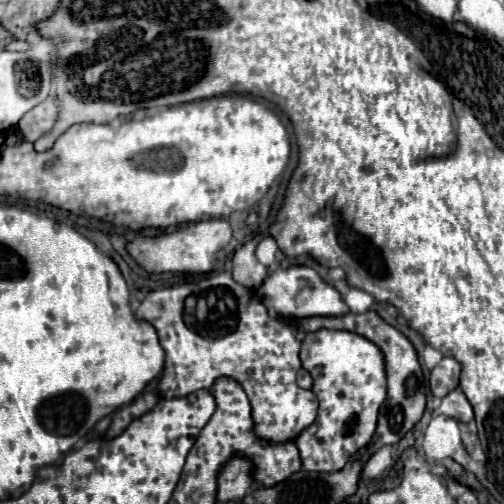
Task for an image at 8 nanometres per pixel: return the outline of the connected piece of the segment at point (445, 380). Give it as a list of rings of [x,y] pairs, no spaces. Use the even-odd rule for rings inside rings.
[[[444,357],[430,373],[430,391],[434,397],[444,397],[448,391],[458,387],[460,363],[452,357]]]

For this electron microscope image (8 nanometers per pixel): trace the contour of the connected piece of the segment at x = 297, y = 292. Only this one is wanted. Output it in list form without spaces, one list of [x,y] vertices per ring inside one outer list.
[[[294,265],[288,269],[274,271],[266,277],[262,287],[258,289],[258,297],[268,307],[272,317],[312,317],[312,315],[344,315],[348,313],[348,305],[344,303],[338,289],[326,283],[312,267]]]

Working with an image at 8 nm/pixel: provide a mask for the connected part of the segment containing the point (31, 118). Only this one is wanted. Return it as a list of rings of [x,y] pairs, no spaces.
[[[48,97],[46,101],[36,105],[32,111],[28,111],[22,117],[22,121],[18,123],[18,131],[22,133],[22,137],[26,141],[34,143],[40,135],[44,135],[44,133],[48,133],[52,129],[56,113],[58,113],[56,101],[54,101],[54,97]]]

